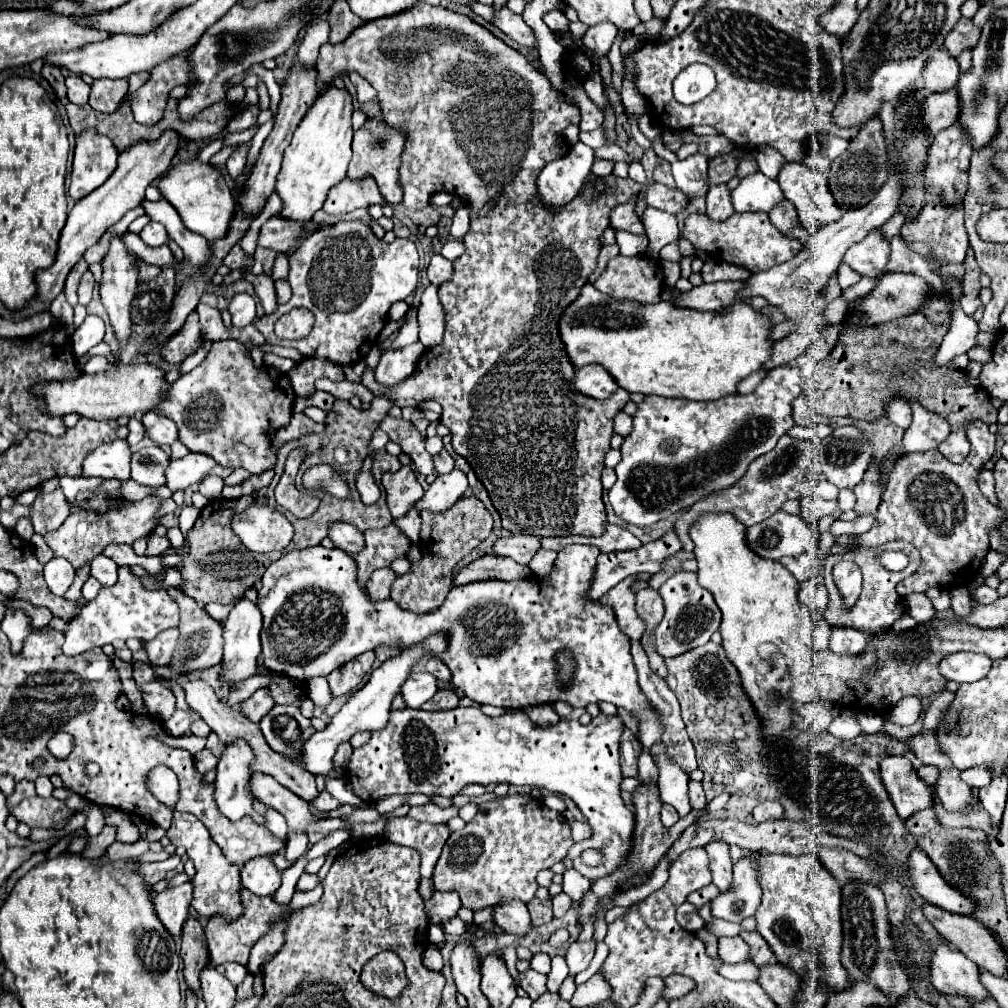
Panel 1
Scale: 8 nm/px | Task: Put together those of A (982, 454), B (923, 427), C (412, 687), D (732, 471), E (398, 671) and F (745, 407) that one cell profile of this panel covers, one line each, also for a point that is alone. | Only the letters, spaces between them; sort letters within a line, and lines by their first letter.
A
B
C
D F
E

